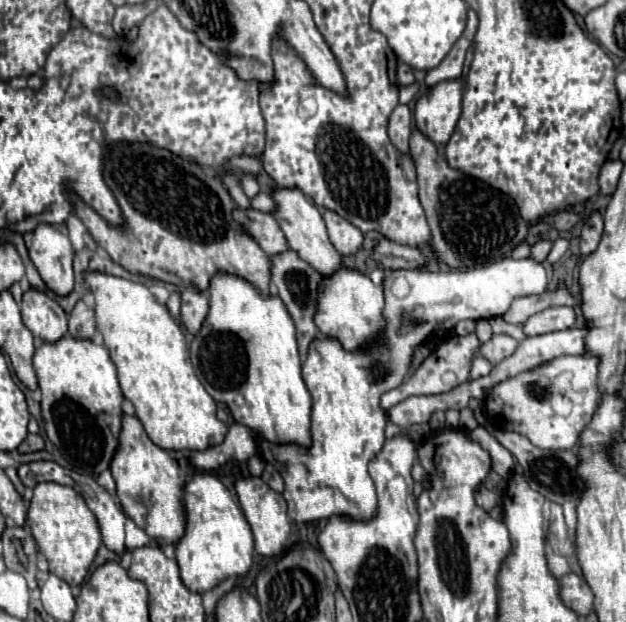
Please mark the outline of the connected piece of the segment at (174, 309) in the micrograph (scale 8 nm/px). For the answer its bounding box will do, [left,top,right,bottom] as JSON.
[166,293,182,325]

